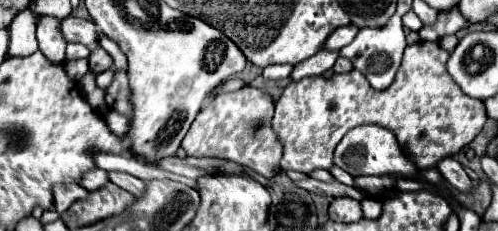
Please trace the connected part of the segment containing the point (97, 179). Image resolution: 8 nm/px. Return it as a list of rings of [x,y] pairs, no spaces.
[[[91,169],[91,171],[87,171],[85,175],[83,175],[83,179],[79,181],[79,185],[83,185],[85,189],[89,189],[89,191],[95,191],[95,189],[99,189],[99,187],[103,187],[103,183],[107,183],[107,171],[103,171],[103,169]]]

